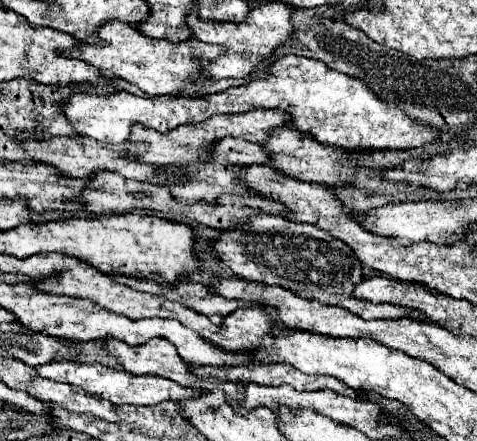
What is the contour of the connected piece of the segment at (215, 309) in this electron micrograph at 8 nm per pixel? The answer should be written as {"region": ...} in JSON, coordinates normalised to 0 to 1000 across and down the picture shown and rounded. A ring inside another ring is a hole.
{"region":[[[235,628],[239,637],[247,637],[247,642],[260,642],[260,646],[268,646],[268,651],[277,651],[277,655],[289,655],[289,660],[310,660],[310,664],[319,664],[319,669],[335,669],[335,673],[344,673],[344,678],[356,678],[356,683],[373,683],[373,687],[382,687],[382,692],[390,692],[390,696],[398,696],[398,701],[407,701],[411,710],[428,710],[444,732],[453,732],[453,737],[465,737],[465,728],[470,728],[470,719],[478,719],[478,710],[486,710],[491,701],[512,701],[512,696],[549,696],[549,701],[558,701],[553,692],[545,692],[545,687],[512,687],[512,683],[495,683],[495,678],[474,678],[474,673],[465,673],[465,669],[457,669],[457,664],[444,664],[440,660],[440,651],[436,646],[423,646],[423,642],[407,642],[407,637],[373,637],[369,642],[369,651],[361,655],[361,660],[344,660],[344,655],[335,655],[335,646],[327,646],[327,642],[314,642],[314,637],[285,637],[285,633],[264,633],[264,628]]]}

